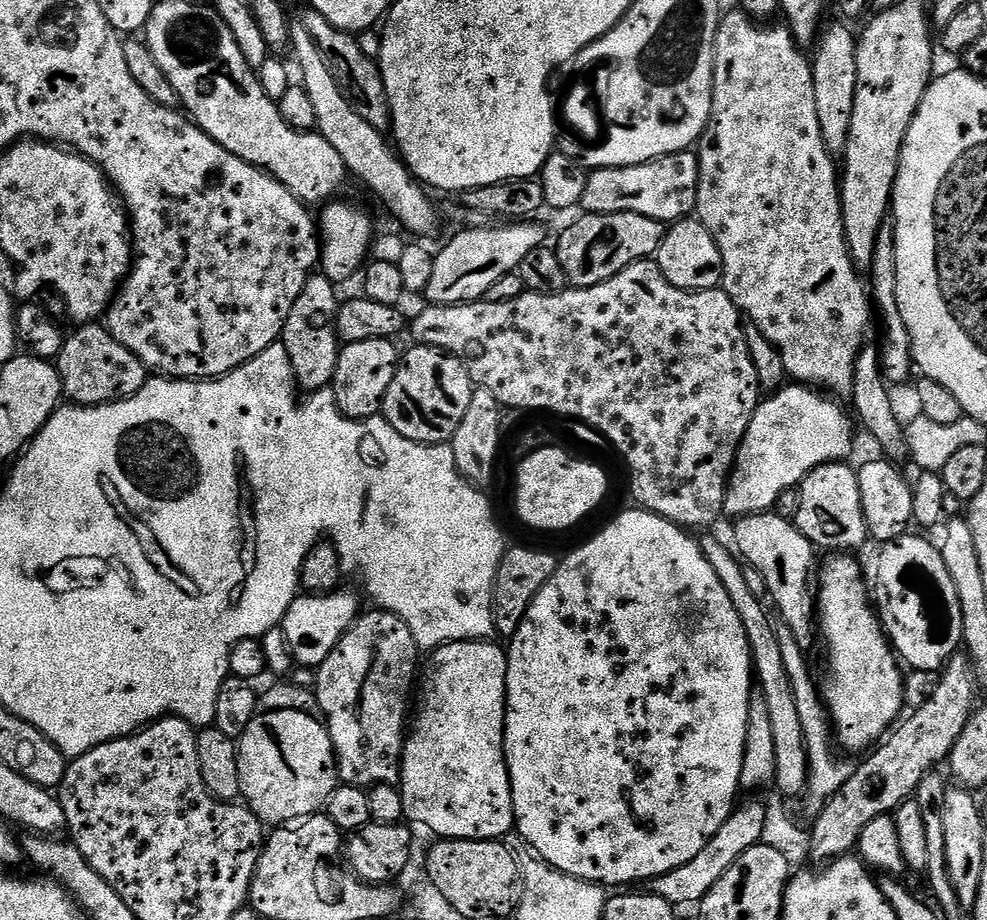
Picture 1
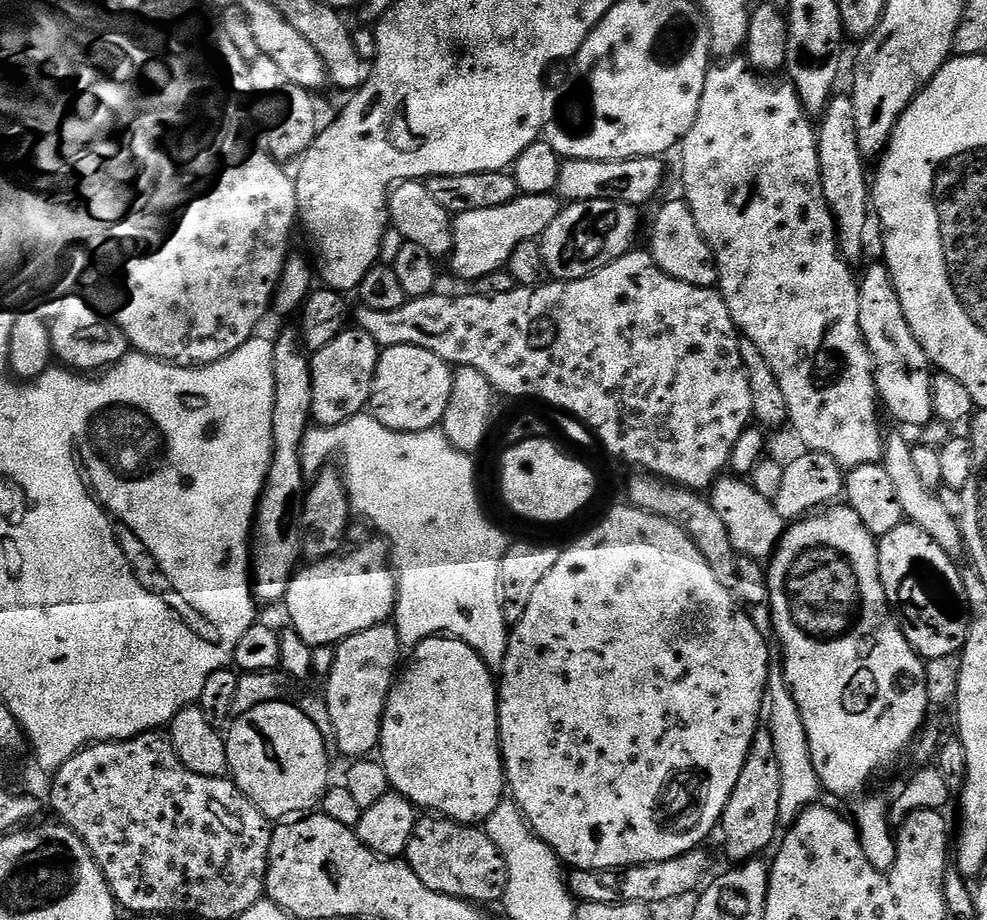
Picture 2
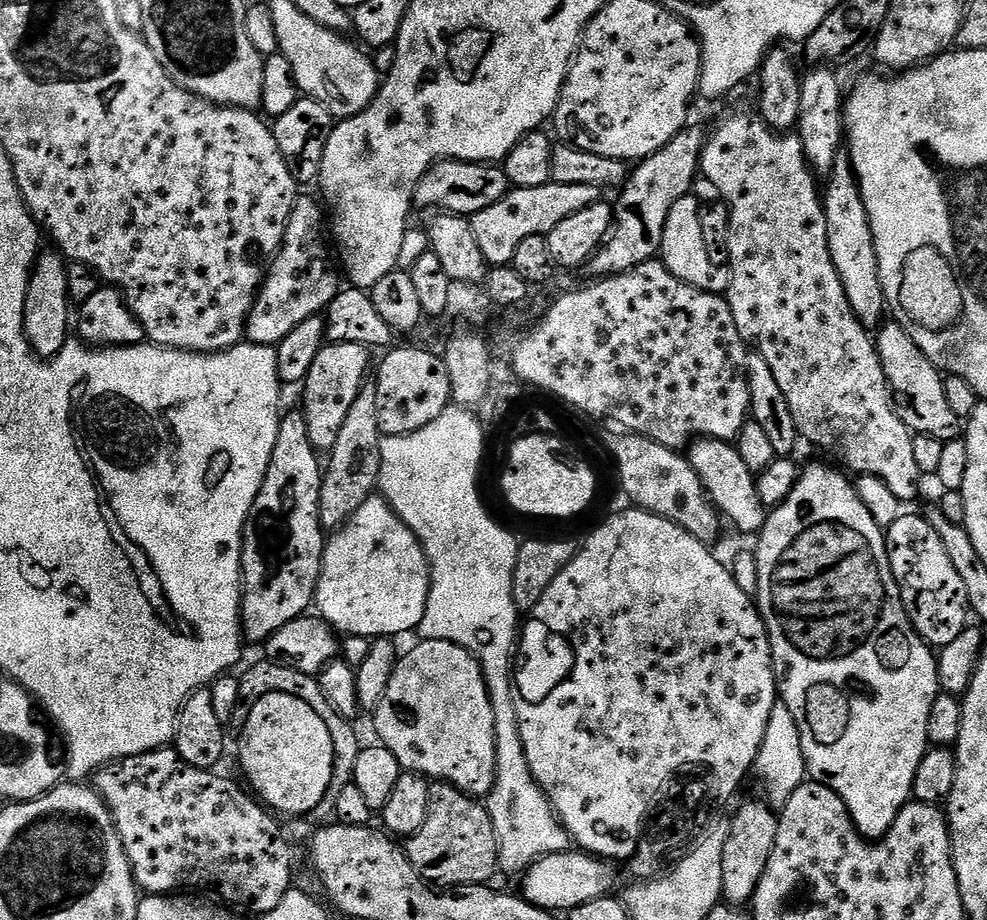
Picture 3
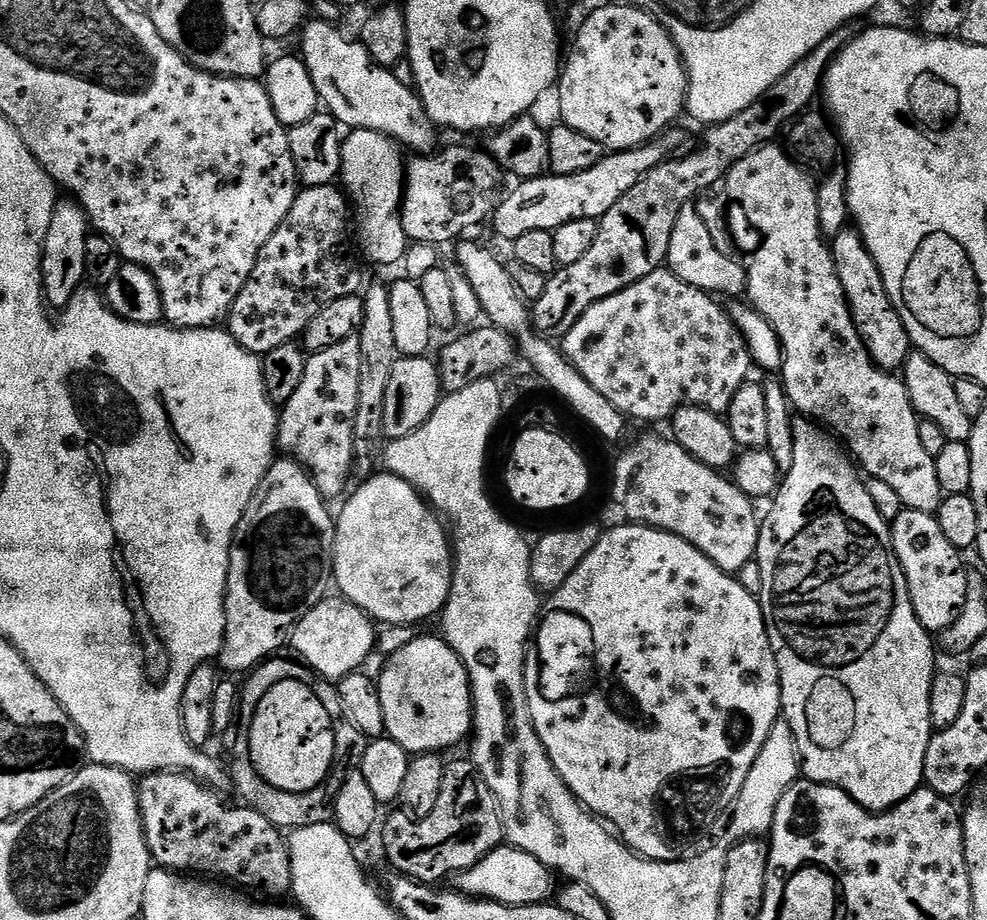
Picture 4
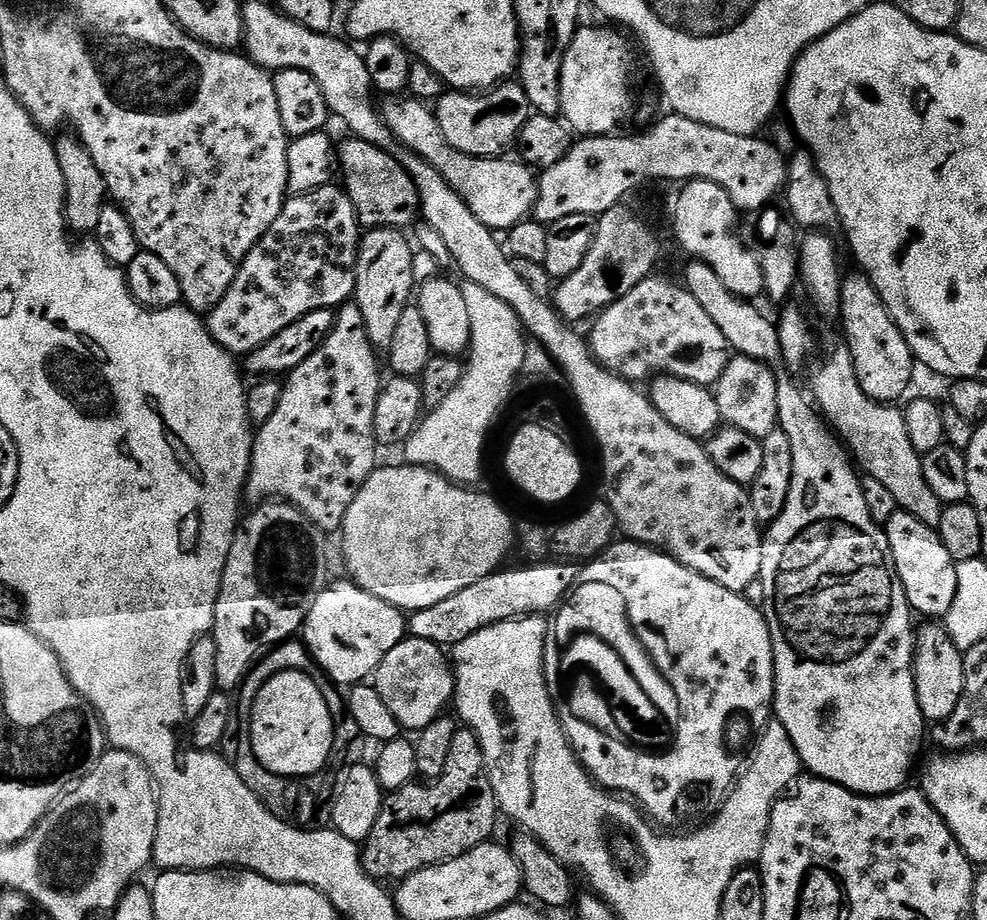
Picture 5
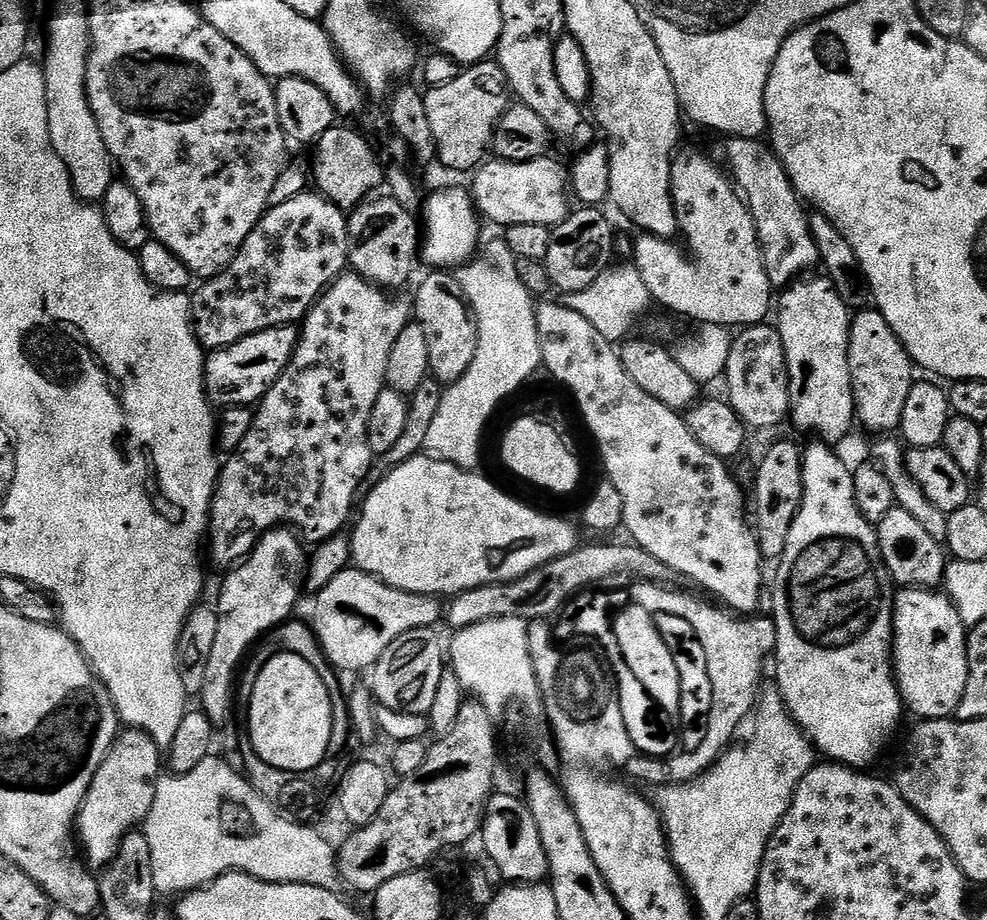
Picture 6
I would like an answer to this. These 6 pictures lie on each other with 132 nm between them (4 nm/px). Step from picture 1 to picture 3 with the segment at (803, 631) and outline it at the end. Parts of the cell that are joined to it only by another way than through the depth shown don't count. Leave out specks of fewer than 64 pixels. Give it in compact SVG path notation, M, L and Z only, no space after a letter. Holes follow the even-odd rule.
M700 438L691 445L690 459L717 513L740 532L759 533L764 526L766 512L758 498L756 476L742 460L738 448L726 440Z

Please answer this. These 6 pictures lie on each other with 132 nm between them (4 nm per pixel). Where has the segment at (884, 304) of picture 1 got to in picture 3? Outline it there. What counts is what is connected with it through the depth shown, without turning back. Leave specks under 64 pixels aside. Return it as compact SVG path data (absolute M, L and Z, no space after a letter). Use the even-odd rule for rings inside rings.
M888 322L875 333L874 343L892 390L892 403L905 426L917 436L929 436L945 442L961 439L962 420L954 414L950 401L946 399L945 377L939 368L932 365L930 358L926 358L914 338L906 334L901 324Z

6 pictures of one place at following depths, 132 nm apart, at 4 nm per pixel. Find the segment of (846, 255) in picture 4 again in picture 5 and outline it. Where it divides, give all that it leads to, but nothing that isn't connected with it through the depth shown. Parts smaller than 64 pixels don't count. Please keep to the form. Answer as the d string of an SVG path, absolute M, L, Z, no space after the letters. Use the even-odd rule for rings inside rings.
M845 275L840 286L838 320L844 323L843 343L852 355L854 374L858 374L858 386L862 386L868 397L879 404L895 405L909 395L907 392L912 384L912 371L918 368L918 361L912 355L890 310L886 310L876 287L868 281L867 276L855 275Z

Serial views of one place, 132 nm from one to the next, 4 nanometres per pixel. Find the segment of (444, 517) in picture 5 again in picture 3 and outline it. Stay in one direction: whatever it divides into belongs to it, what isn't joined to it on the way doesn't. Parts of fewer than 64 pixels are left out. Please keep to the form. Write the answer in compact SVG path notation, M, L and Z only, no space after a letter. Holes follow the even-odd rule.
M373 494L369 496L366 502L362 502L362 506L358 506L358 510L349 518L347 524L339 530L333 531L327 537L324 546L324 565L322 566L320 581L316 587L314 608L323 619L332 625L337 633L349 632L352 636L368 636L367 638L397 638L396 636L402 635L403 632L415 633L419 629L422 618L426 614L428 591L431 588L432 570L428 567L428 556L424 553L423 546L420 545L420 539L412 533L410 526L402 520L400 515L388 505L388 501L384 499L383 495Z

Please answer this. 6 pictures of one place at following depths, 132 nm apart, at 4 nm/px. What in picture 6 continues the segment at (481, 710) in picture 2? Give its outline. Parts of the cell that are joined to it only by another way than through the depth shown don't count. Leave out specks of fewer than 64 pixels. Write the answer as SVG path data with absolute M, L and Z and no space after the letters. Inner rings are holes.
M419 628L390 642L390 646L370 672L370 691L383 707L423 716L430 710L430 706L434 706L438 678L442 678L446 670L446 648L445 645L444 648L440 645L436 634L431 628Z

